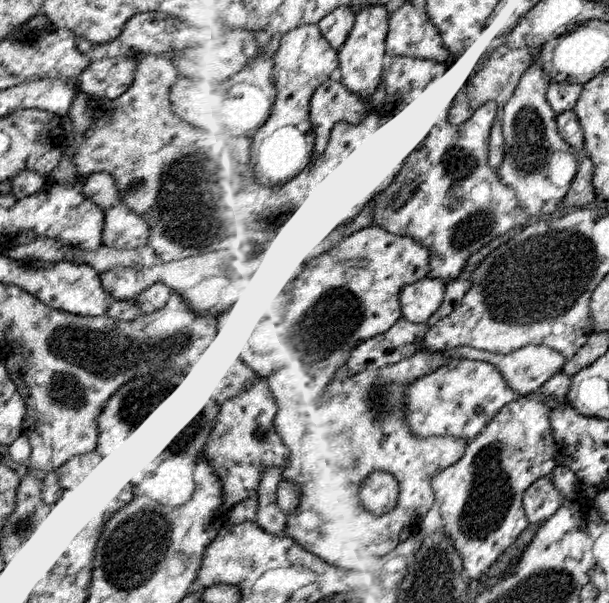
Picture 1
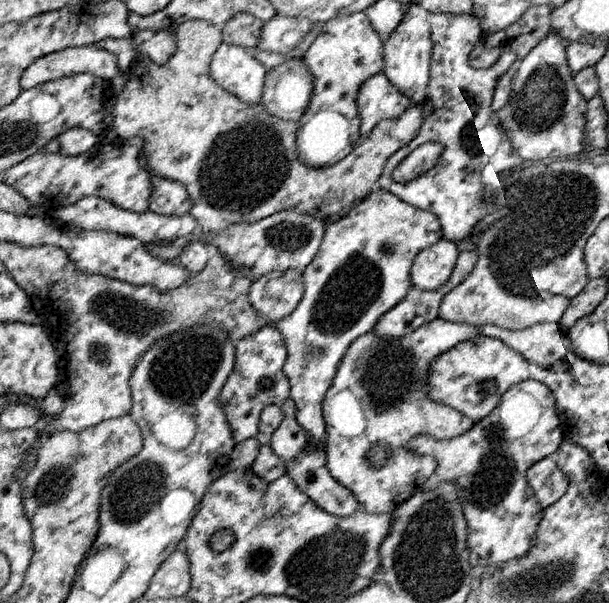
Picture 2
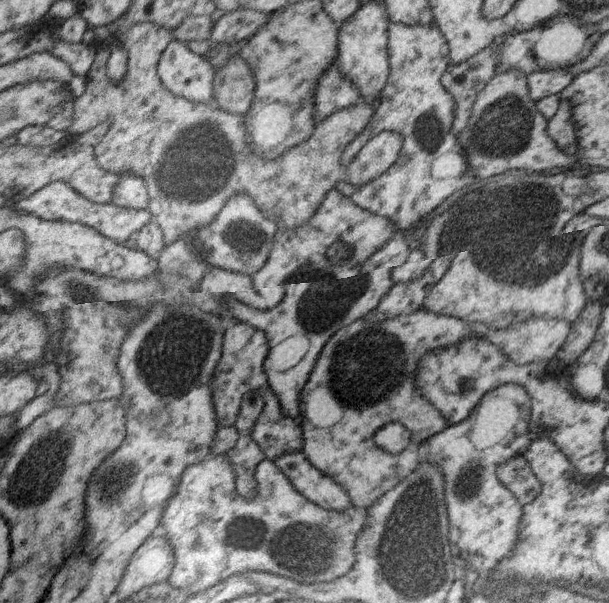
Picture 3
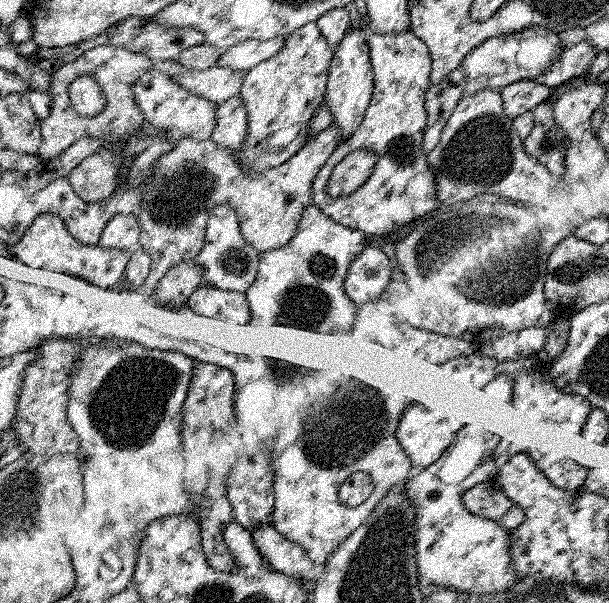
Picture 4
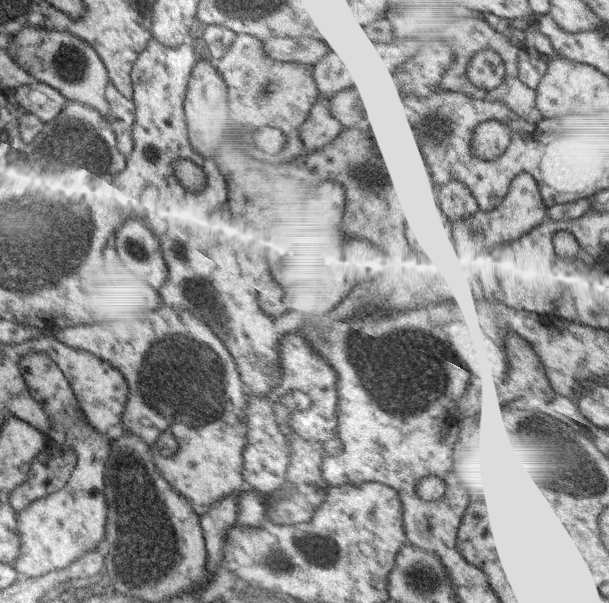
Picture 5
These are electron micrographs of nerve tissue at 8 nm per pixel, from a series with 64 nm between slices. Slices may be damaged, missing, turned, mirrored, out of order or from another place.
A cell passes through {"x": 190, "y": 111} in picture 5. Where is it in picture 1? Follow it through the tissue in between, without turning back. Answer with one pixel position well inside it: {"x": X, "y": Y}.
{"x": 362, "y": 59}

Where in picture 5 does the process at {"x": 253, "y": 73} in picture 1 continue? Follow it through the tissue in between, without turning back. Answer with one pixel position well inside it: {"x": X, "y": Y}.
{"x": 318, "y": 131}

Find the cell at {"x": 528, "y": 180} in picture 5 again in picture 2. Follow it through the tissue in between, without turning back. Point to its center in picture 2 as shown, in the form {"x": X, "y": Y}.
{"x": 94, "y": 215}

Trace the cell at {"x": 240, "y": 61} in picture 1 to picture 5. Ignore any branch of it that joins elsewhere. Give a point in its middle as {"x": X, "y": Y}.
{"x": 301, "y": 50}

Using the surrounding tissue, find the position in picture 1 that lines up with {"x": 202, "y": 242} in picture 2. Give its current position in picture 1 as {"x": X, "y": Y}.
{"x": 164, "y": 275}

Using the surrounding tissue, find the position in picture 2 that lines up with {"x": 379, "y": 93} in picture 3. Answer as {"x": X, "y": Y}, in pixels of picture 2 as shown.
{"x": 422, "y": 104}

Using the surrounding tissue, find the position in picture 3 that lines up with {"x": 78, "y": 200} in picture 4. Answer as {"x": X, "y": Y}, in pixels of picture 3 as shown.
{"x": 93, "y": 167}

